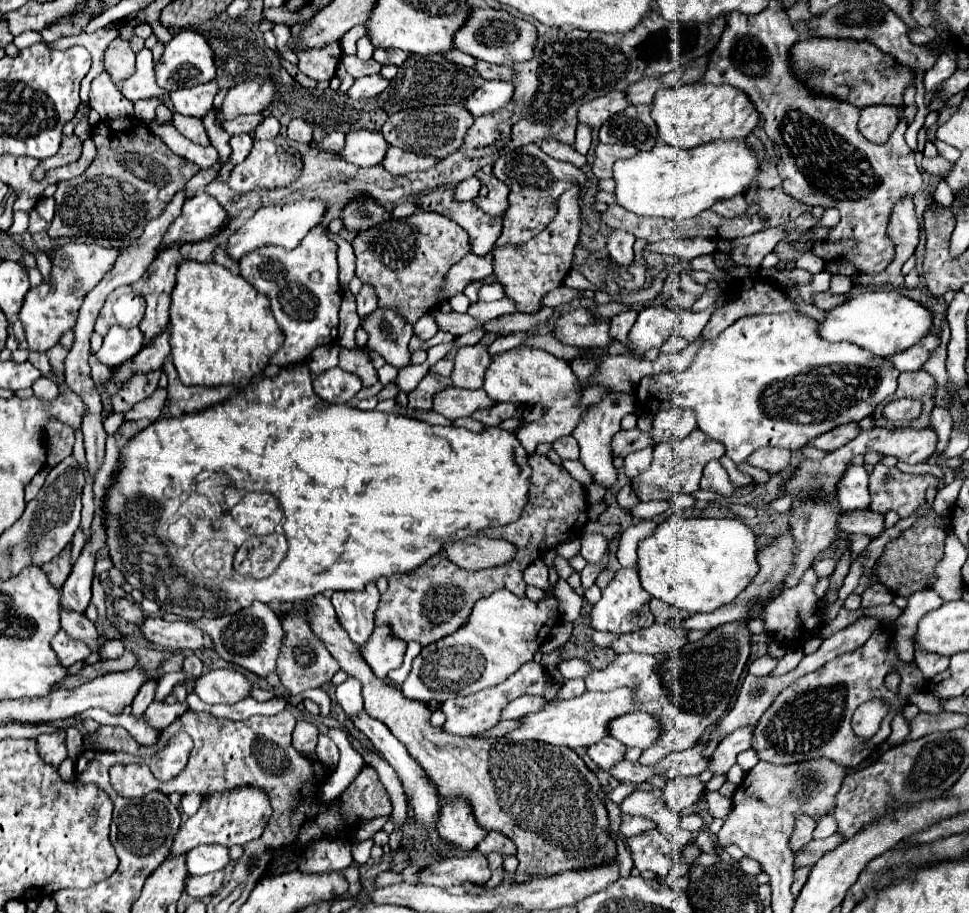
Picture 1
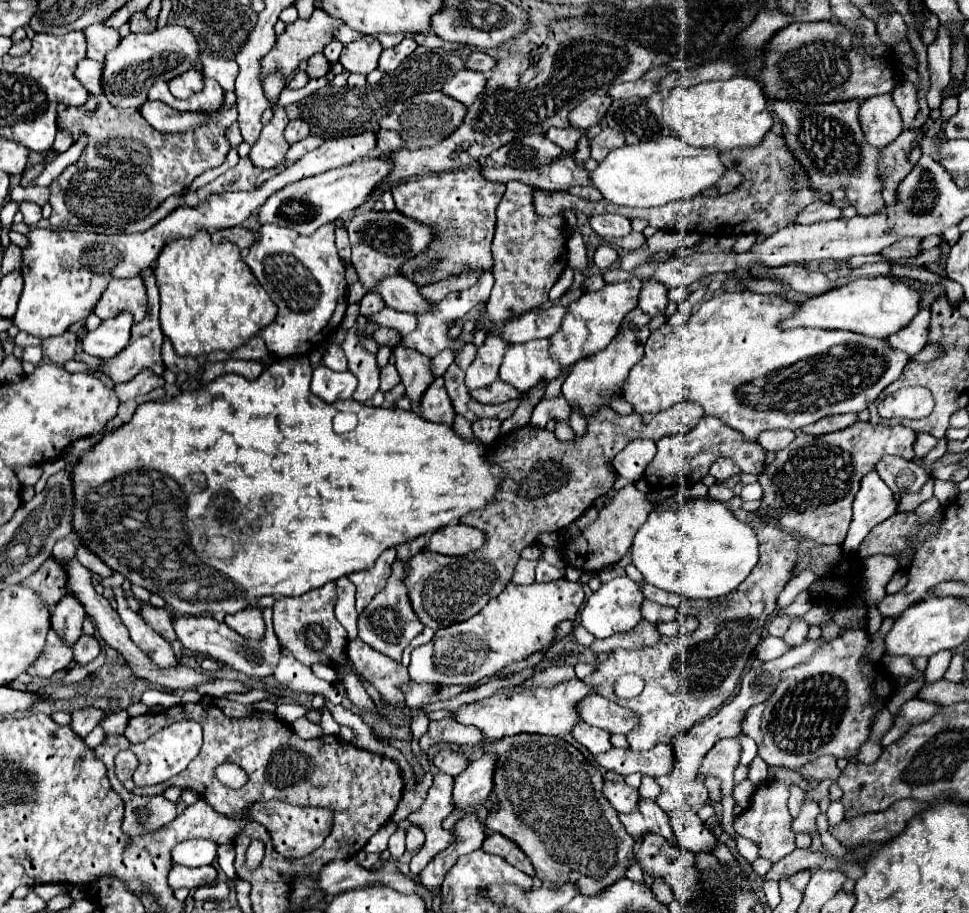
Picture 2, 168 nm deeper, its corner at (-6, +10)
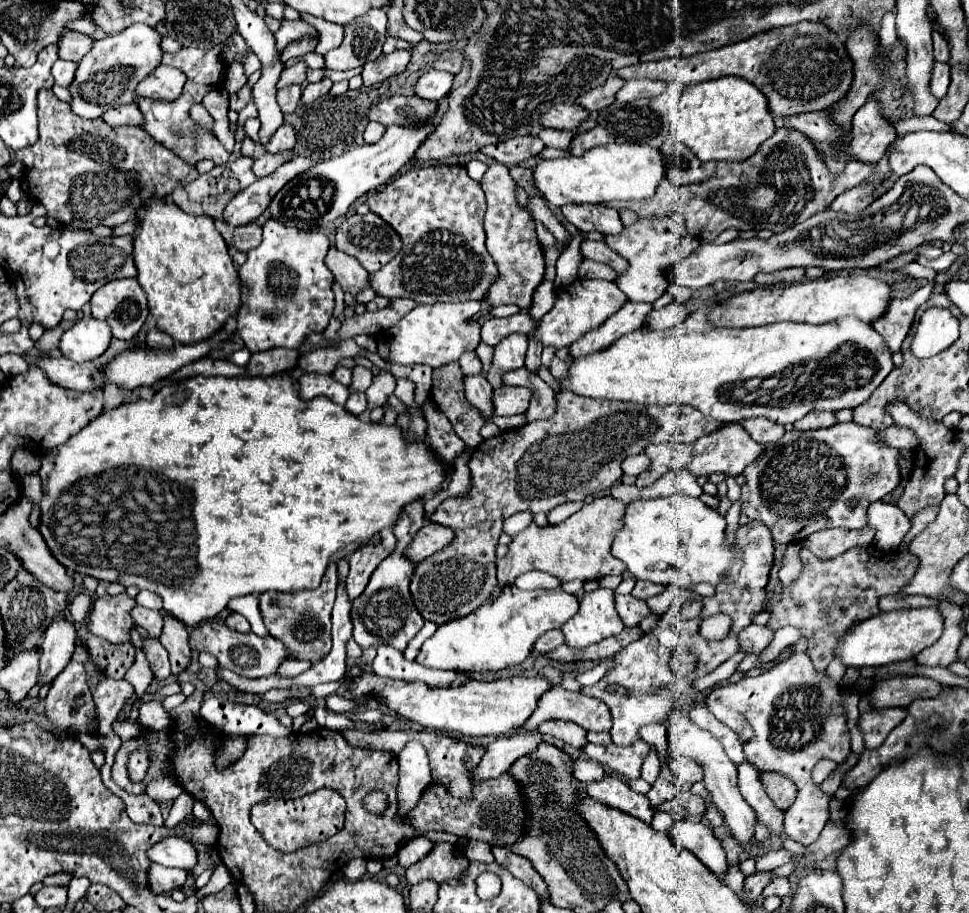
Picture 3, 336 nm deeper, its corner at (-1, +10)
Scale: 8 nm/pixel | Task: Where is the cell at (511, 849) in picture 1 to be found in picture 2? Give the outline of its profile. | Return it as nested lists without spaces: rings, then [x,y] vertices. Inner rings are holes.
[[[496,832],[484,840],[482,850],[484,850],[484,852],[490,852],[490,854],[496,854],[496,856],[502,856],[502,858],[508,860],[512,866],[516,866],[518,870],[522,870],[522,872],[526,872],[526,874],[530,874],[530,876],[534,874],[534,872],[532,872],[532,864],[530,864],[530,860],[524,856],[524,852],[522,852],[512,840],[508,840],[508,838],[504,838],[504,836],[496,834]]]

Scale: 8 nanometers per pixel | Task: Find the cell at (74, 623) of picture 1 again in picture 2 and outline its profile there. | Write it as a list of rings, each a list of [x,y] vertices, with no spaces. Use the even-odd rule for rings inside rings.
[[[82,634],[74,644],[74,660],[78,664],[88,664],[100,654],[100,642],[96,636]]]

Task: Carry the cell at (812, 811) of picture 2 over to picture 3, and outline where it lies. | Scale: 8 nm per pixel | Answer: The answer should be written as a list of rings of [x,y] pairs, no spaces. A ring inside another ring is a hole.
[[[805,652],[791,654],[785,662],[777,664],[775,668],[771,668],[755,678],[743,678],[737,684],[713,688],[713,692],[709,692],[705,696],[705,706],[709,708],[709,712],[713,712],[719,722],[723,722],[727,728],[731,728],[739,736],[747,760],[751,764],[755,764],[757,770],[781,772],[797,784],[797,800],[785,812],[785,832],[789,838],[801,842],[803,846],[813,844],[819,838],[819,832],[823,830],[823,826],[829,820],[829,802],[833,798],[831,794],[823,792],[820,786],[813,782],[813,766],[823,758],[829,758],[835,764],[843,764],[847,760],[847,756],[851,754],[847,726],[845,726],[847,718],[845,718],[845,714],[843,716],[831,714],[833,704],[843,704],[841,688],[829,684],[825,672],[815,672],[811,658]]]

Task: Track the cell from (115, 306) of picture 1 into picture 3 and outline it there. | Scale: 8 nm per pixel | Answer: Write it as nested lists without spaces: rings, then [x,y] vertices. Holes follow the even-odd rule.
[[[135,278],[111,280],[91,296],[91,314],[109,324],[113,338],[131,340],[149,316],[147,296]]]

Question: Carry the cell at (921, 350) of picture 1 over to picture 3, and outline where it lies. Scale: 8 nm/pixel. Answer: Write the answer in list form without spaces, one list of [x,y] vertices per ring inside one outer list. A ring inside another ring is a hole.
[[[927,284],[927,286],[919,288],[913,296],[909,296],[905,300],[893,298],[889,302],[885,314],[871,322],[871,326],[885,338],[891,352],[901,350],[901,342],[905,340],[905,336],[907,336],[907,332],[909,332],[909,328],[913,324],[915,310],[929,300],[931,290],[933,290],[933,284]]]

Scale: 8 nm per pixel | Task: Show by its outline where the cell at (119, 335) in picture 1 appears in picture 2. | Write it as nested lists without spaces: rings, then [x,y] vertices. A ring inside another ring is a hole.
[[[130,312],[104,320],[98,330],[86,334],[86,338],[82,340],[82,350],[86,354],[98,356],[102,360],[108,360],[108,358],[120,354],[130,342],[132,324],[134,324],[134,320],[132,320]]]

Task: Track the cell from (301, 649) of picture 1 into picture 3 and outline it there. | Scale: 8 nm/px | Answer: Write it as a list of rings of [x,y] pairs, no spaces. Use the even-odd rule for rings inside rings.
[[[331,562],[325,570],[325,576],[321,580],[319,588],[313,590],[297,590],[297,592],[263,592],[259,596],[259,610],[261,610],[261,618],[265,622],[265,628],[269,630],[269,634],[277,640],[281,640],[283,644],[287,644],[287,648],[291,648],[293,658],[303,660],[307,658],[309,662],[319,662],[323,656],[327,656],[327,652],[331,650],[331,608],[335,602],[335,588],[337,588],[337,564]]]

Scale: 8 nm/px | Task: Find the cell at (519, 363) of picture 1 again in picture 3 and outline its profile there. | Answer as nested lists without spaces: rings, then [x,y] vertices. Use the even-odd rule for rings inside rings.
[[[511,334],[511,336],[503,338],[503,342],[499,346],[495,346],[493,368],[489,370],[489,382],[493,384],[493,388],[499,388],[503,384],[501,382],[503,372],[523,368],[525,352],[527,352],[527,336],[525,334]]]

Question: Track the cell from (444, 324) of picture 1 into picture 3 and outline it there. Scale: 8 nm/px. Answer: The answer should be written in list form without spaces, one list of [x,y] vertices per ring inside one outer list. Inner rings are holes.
[[[331,246],[327,256],[325,256],[325,264],[333,272],[335,282],[343,288],[345,294],[357,296],[357,292],[361,288],[367,288],[369,272],[363,270],[359,260],[355,260],[353,256],[349,256],[345,252],[339,252],[335,246]]]

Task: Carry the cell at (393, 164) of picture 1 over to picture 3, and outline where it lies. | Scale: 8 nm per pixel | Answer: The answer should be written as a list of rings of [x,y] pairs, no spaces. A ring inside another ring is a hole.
[[[369,122],[367,128],[365,128],[365,134],[363,134],[363,136],[365,136],[365,142],[367,142],[367,144],[373,144],[375,140],[379,140],[379,136],[383,134],[383,128],[385,128],[385,126],[379,124],[379,122]]]

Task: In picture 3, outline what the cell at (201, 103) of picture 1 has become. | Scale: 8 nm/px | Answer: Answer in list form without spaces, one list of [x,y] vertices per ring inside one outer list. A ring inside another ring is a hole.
[[[159,64],[149,76],[145,76],[139,86],[135,88],[135,102],[139,98],[151,98],[151,100],[175,100],[181,96],[185,84],[183,72],[173,66]]]

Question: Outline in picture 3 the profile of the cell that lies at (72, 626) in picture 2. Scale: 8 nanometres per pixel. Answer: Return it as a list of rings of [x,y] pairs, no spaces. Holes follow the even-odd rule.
[[[53,620],[41,644],[39,678],[37,678],[39,686],[53,682],[65,670],[75,650],[75,640],[77,640],[75,628],[69,620]]]

